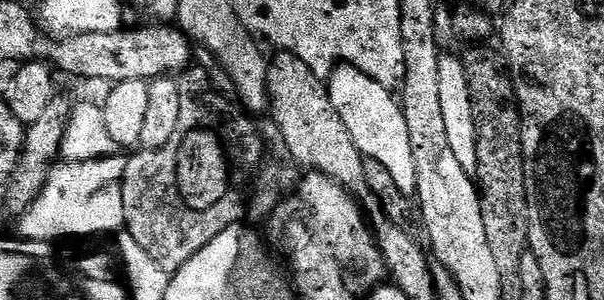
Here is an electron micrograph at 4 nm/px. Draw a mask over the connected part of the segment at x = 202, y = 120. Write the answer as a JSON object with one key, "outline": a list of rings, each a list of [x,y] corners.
{"outline":[[[192,66],[187,69],[179,77],[178,83],[180,85],[180,97],[182,98],[182,110],[178,113],[178,126],[180,127],[181,133],[186,133],[194,128],[207,128],[213,130],[215,133],[219,133],[220,139],[223,140],[224,146],[227,149],[227,157],[230,161],[231,169],[231,188],[225,194],[216,206],[212,206],[210,210],[192,210],[180,197],[179,190],[176,188],[176,166],[171,159],[159,160],[157,153],[152,150],[136,150],[131,153],[132,156],[127,161],[126,159],[122,164],[122,175],[120,177],[120,189],[122,190],[122,210],[124,211],[124,228],[126,231],[133,236],[134,241],[138,242],[142,249],[146,250],[147,254],[150,254],[151,258],[154,258],[158,266],[162,270],[168,272],[169,274],[177,272],[182,266],[186,266],[186,262],[190,262],[190,258],[194,258],[194,254],[198,254],[198,250],[202,250],[202,246],[210,246],[210,242],[214,242],[214,238],[218,238],[218,234],[222,234],[222,230],[227,228],[234,228],[243,225],[245,222],[252,222],[248,220],[260,220],[260,222],[267,221],[268,217],[271,216],[273,210],[279,206],[279,204],[284,200],[284,197],[289,195],[295,189],[298,181],[301,179],[302,172],[296,163],[296,159],[290,154],[290,150],[286,146],[286,138],[282,138],[282,130],[278,130],[278,126],[271,119],[265,118],[265,120],[260,120],[264,118],[257,118],[255,115],[249,114],[239,103],[227,100],[220,92],[215,92],[212,89],[212,80],[208,77],[209,69],[196,68],[197,66]]]}

